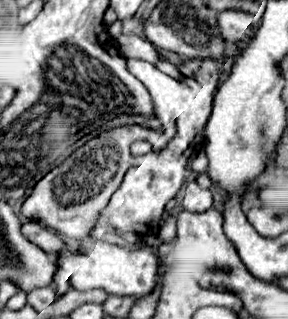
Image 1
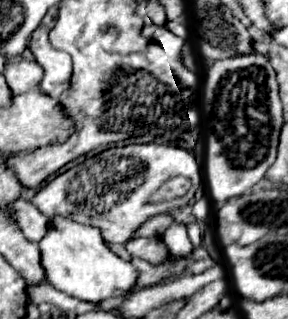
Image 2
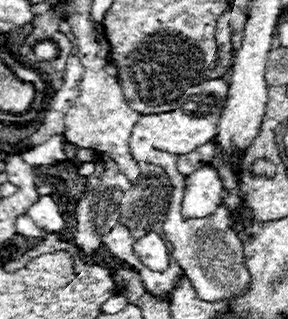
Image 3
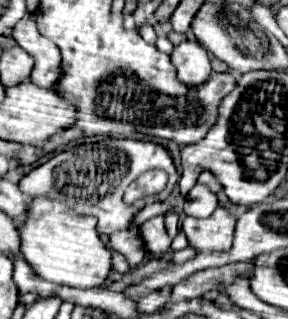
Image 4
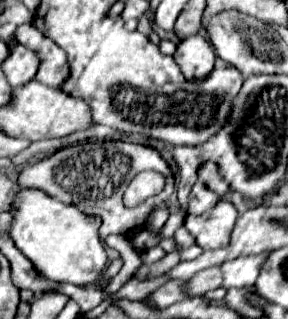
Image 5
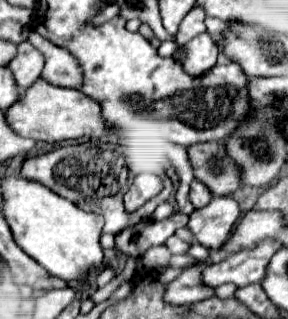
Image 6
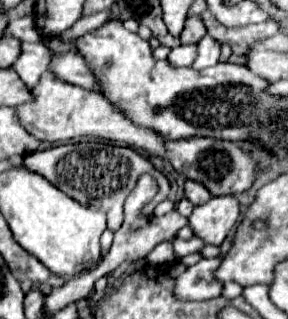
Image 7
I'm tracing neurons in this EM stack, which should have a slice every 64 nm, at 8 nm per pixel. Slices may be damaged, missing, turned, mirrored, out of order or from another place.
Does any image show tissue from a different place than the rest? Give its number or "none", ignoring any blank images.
3

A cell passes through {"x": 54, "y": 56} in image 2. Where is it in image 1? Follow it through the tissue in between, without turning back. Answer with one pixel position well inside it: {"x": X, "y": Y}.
{"x": 2, "y": 98}

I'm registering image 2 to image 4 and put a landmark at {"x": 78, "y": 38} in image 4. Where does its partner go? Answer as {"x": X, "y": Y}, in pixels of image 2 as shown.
{"x": 94, "y": 47}

